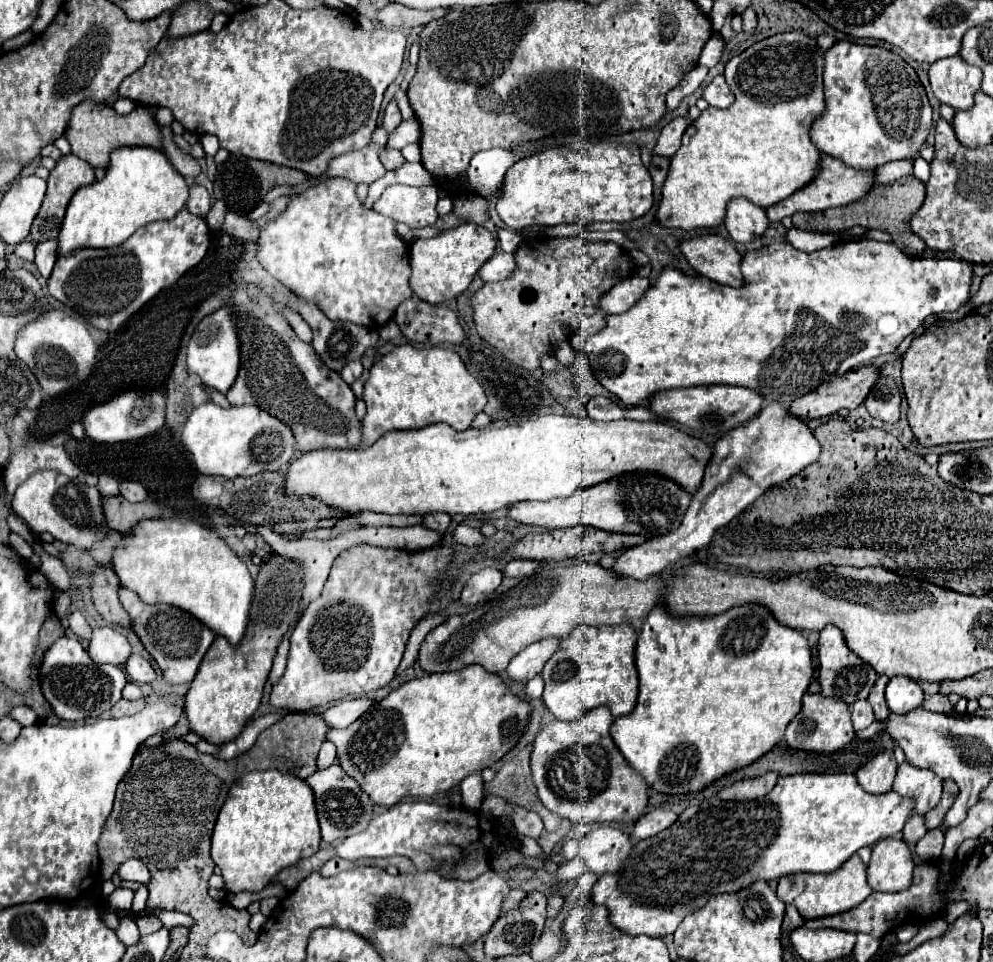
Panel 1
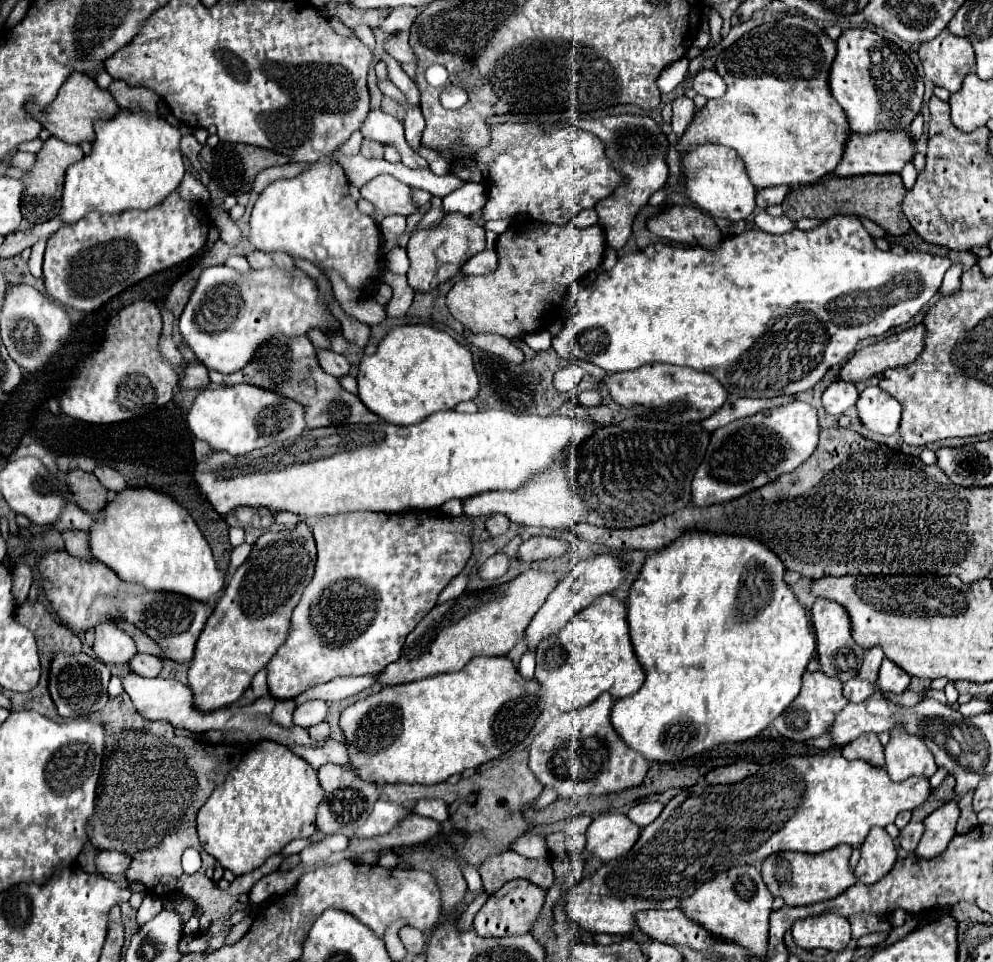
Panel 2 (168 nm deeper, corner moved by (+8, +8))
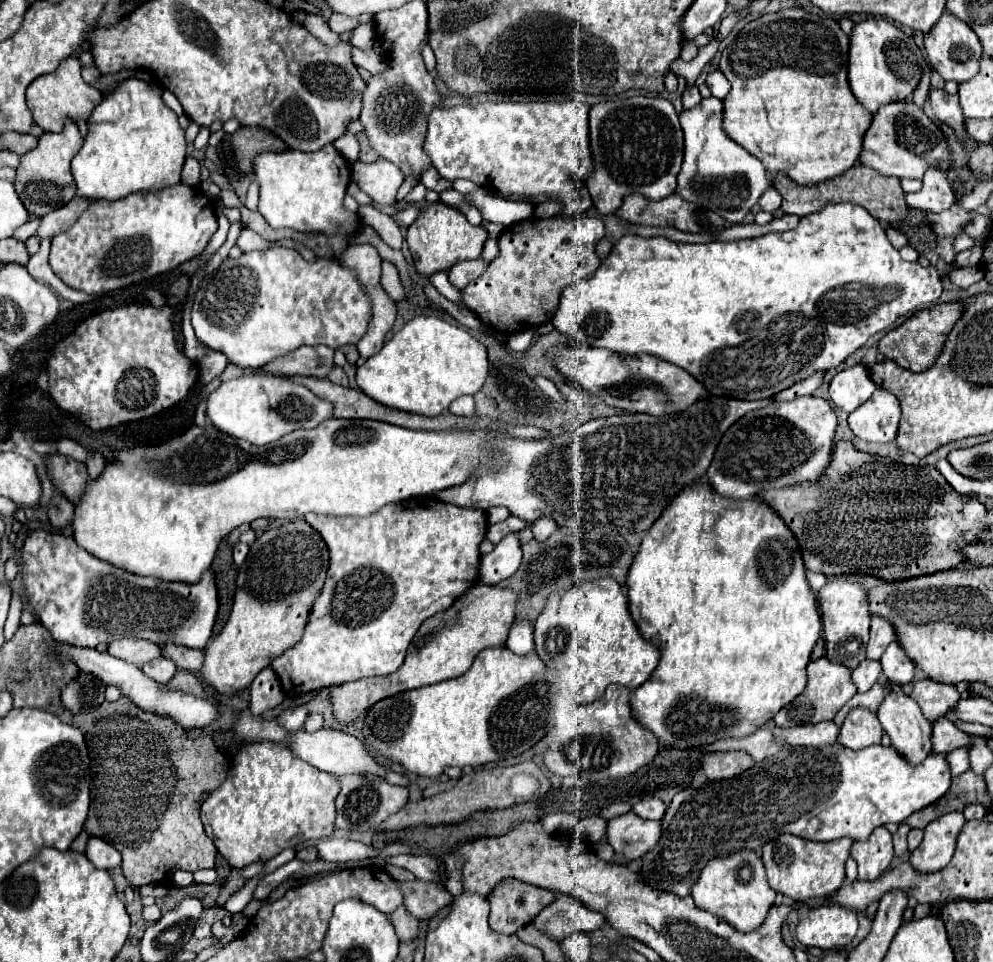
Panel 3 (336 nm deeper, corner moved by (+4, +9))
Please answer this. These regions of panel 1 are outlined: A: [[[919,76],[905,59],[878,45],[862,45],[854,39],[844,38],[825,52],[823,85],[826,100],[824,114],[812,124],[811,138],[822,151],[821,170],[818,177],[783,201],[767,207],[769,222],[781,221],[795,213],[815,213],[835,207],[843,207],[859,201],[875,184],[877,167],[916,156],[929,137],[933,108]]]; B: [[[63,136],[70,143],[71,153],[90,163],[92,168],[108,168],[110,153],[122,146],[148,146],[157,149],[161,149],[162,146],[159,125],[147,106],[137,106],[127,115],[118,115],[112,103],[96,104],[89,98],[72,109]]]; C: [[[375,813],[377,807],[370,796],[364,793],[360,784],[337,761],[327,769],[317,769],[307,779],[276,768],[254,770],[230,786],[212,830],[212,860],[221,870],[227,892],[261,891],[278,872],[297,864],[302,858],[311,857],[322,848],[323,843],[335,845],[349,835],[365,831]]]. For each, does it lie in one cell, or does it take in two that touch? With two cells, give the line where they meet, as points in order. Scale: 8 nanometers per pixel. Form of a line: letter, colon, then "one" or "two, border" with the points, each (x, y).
A: two, border (823, 154), (835, 156), (859, 169), (876, 168)
B: one
C: two, border (305, 779), (314, 795), (317, 821), (323, 842)

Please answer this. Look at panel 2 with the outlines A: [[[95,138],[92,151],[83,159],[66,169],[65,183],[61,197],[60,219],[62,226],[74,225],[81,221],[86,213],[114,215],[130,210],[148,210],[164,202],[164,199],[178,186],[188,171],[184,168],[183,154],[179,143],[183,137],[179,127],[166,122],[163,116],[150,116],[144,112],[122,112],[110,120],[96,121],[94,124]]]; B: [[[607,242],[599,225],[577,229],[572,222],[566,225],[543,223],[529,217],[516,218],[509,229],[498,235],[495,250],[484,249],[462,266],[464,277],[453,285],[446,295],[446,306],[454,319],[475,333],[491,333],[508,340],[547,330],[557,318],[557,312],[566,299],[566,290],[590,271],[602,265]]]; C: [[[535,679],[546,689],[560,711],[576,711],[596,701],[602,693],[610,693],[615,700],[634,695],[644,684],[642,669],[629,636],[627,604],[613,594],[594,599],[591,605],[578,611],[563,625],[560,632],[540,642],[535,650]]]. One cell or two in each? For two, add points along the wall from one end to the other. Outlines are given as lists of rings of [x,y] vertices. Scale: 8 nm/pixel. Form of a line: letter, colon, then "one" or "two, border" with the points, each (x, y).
A: one
B: two, border (495, 250), (497, 256), (496, 268), (487, 274), (464, 275)
C: one

